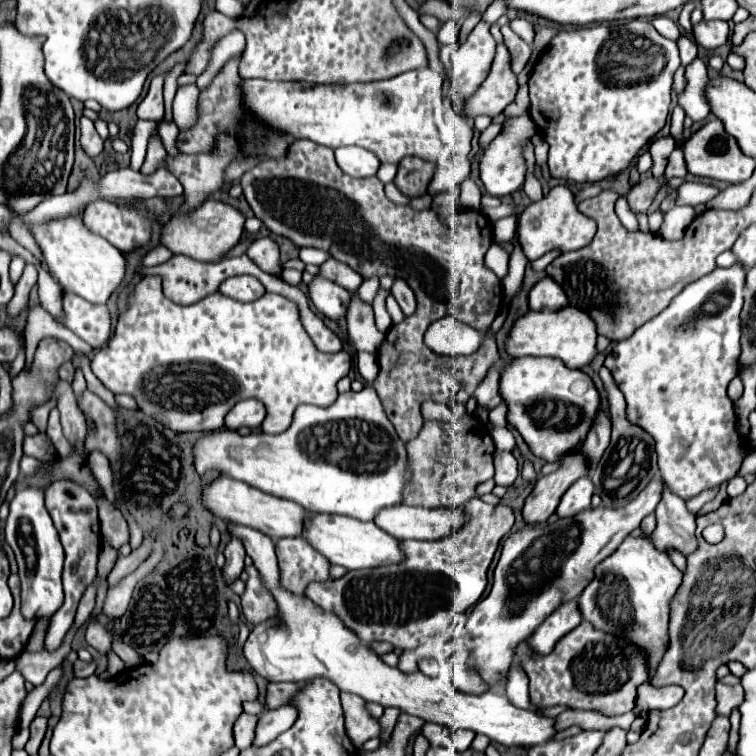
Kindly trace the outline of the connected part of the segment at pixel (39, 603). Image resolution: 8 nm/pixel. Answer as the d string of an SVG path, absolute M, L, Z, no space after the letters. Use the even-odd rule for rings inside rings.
M22 488L10 502L10 516L6 520L6 542L14 552L18 564L18 576L22 582L22 616L34 624L42 618L50 622L54 612L62 606L62 562L64 550L52 518L44 506L44 490Z

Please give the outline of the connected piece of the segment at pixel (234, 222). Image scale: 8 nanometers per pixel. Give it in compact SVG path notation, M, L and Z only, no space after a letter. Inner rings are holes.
M206 200L194 212L176 214L166 224L160 224L160 244L174 254L184 254L200 262L220 262L238 244L244 230L244 214L236 208Z

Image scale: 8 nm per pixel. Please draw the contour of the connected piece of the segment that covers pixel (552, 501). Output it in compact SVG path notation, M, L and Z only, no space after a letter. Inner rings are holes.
M574 450L560 460L560 468L548 476L540 476L532 492L526 498L522 516L528 524L546 522L554 514L562 494L582 476L588 476L590 466L582 456L582 450Z

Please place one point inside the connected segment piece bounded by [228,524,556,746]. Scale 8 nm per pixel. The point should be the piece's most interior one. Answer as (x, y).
(304, 642)

